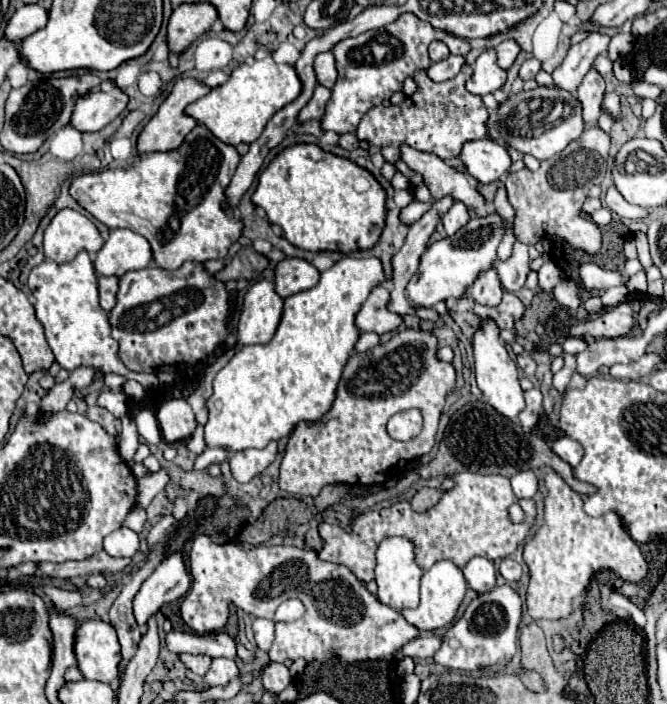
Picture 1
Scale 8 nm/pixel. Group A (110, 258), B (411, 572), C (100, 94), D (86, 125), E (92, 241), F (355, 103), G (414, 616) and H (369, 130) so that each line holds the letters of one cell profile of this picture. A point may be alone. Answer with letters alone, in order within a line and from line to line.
A
B
C D
E
F
G
H

